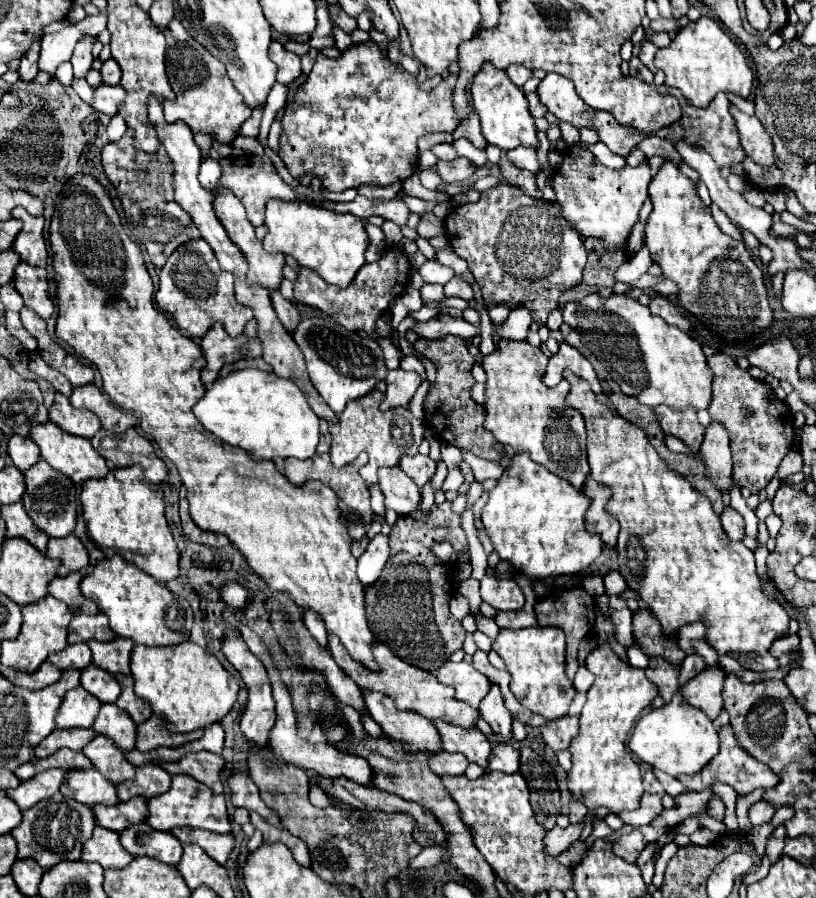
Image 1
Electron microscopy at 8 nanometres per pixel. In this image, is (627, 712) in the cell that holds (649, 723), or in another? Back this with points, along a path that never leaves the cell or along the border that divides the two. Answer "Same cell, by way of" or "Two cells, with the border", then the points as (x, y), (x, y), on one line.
Two cells, with the border (638, 761), (628, 746), (629, 737), (631, 737), (633, 727), (635, 727), (639, 717), (648, 708), (651, 708)

